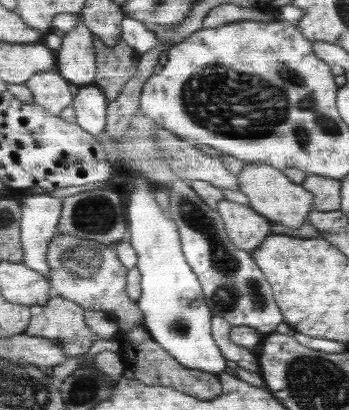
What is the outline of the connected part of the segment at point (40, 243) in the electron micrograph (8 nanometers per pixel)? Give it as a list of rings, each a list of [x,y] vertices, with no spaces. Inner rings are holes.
[[[26,193],[19,202],[21,204],[21,224],[20,224],[20,243],[24,256],[21,263],[32,270],[39,271],[48,278],[51,283],[51,270],[49,269],[47,252],[50,250],[51,243],[57,236],[56,230],[59,227],[59,220],[63,215],[63,198],[56,198],[48,193]]]

